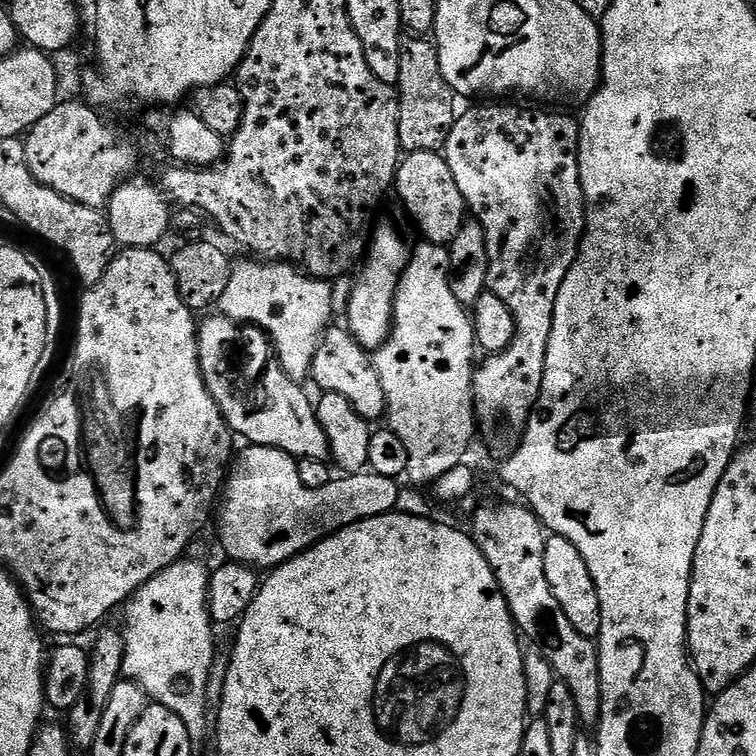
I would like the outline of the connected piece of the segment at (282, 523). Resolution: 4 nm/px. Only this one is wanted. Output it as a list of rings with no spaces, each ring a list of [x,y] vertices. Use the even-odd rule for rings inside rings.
[[[259,446],[245,449],[227,473],[218,504],[220,544],[229,561],[271,570],[346,526],[397,511],[392,488],[356,488],[357,477],[344,474],[318,490],[310,490],[298,478],[296,460],[282,450]]]

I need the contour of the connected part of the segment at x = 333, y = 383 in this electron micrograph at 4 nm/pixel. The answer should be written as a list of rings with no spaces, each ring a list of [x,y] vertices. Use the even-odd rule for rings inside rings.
[[[329,327],[320,339],[320,345],[312,363],[311,383],[316,383],[321,393],[342,394],[342,398],[346,398],[346,402],[354,406],[354,410],[363,420],[383,421],[386,416],[385,395],[382,394],[382,378],[378,378],[373,357],[367,349],[357,343],[347,327],[336,327]]]

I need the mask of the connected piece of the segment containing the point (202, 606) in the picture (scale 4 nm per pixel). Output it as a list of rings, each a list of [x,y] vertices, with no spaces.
[[[181,558],[172,564],[166,570],[162,570],[154,578],[150,578],[146,583],[132,595],[131,600],[127,601],[124,612],[124,632],[122,628],[122,639],[124,641],[124,671],[122,673],[123,679],[131,680],[132,683],[138,685],[145,694],[147,694],[149,701],[166,706],[166,710],[174,710],[174,714],[178,714],[178,718],[182,718],[182,722],[186,722],[186,730],[190,734],[193,745],[200,746],[204,739],[209,739],[210,736],[210,701],[208,698],[208,679],[212,677],[212,665],[217,663],[218,656],[216,656],[216,640],[212,637],[214,625],[210,614],[208,613],[208,578],[210,575],[209,569],[203,568],[196,560],[188,560],[189,558]]]

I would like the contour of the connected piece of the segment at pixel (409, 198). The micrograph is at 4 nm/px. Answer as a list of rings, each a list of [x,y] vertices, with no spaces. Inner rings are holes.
[[[439,151],[410,152],[400,161],[396,169],[395,191],[400,191],[400,200],[406,211],[412,215],[416,228],[429,244],[447,246],[456,237],[461,225],[466,222],[466,205],[450,174],[450,166]]]

